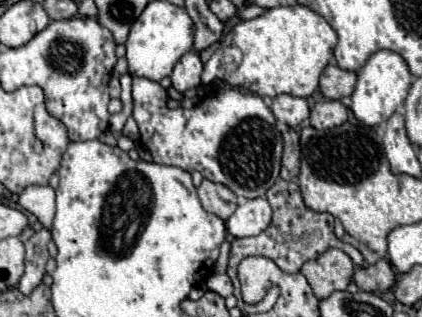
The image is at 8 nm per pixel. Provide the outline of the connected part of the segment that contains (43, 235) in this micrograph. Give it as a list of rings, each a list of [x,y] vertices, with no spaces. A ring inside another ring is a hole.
[[[47,228],[35,232],[27,242],[25,242],[25,274],[19,280],[19,292],[21,294],[31,294],[43,280],[45,276],[45,264],[49,260],[47,244],[51,240],[51,232]]]

